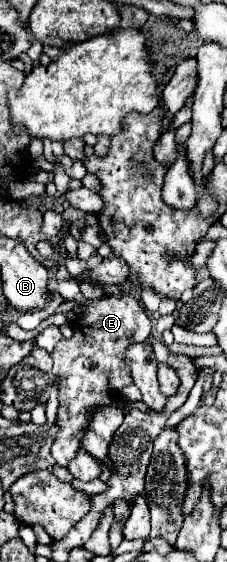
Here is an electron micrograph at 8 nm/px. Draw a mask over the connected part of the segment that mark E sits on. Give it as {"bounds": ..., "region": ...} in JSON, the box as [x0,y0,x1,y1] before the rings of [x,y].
{"bounds":[51,294,151,466],"region":[[[105,294],[101,300],[89,302],[87,312],[71,322],[73,336],[61,338],[51,352],[53,376],[59,380],[59,410],[57,420],[59,436],[51,446],[51,456],[59,466],[67,466],[75,452],[81,448],[81,432],[91,420],[91,412],[97,406],[107,406],[117,400],[119,392],[133,384],[131,368],[125,364],[123,356],[129,344],[145,342],[151,334],[151,318],[129,294]]]}

